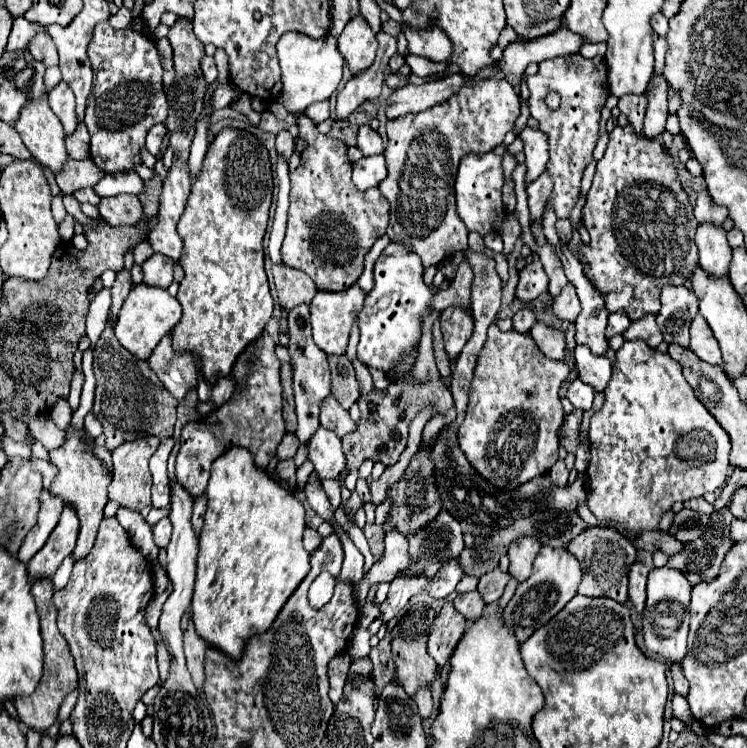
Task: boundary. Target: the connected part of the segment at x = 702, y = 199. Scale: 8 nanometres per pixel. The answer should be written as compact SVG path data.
M701 191L697 197L697 205L695 205L695 219L699 223L711 223L719 227L727 219L727 209L715 205L711 195L707 191Z

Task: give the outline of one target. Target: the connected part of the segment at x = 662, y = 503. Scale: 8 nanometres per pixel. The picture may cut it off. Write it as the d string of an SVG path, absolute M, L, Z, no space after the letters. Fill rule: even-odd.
M625 341L617 351L617 369L605 387L605 403L591 417L589 449L589 509L603 525L613 523L613 527L625 535L625 539L635 543L635 535L639 535L639 531L659 527L663 513L667 513L673 503L703 497L705 493L719 491L725 485L731 439L723 427L719 427L717 419L695 397L675 359L671 359L667 353L647 347L643 341Z

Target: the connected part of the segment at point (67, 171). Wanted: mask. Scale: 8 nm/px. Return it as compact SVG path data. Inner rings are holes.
M69 159L63 171L57 175L57 185L65 195L73 195L77 189L95 187L103 179L103 171L95 167L91 159L87 161L73 161Z

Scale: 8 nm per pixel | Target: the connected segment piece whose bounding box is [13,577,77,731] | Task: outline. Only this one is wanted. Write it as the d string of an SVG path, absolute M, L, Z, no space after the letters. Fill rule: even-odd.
M47 577L35 579L33 585L31 585L31 593L35 597L37 613L39 613L39 619L41 619L41 637L43 637L43 653L45 653L43 677L41 677L35 693L25 695L25 697L15 697L13 703L15 703L15 709L19 713L19 719L27 727L31 727L35 731L45 731L47 727L51 727L55 723L55 717L57 717L57 711L59 711L63 699L77 687L77 671L75 671L75 663L71 659L67 641L63 639L61 631L57 629L57 611L55 611L55 605L53 605L55 589L53 589L51 579L47 579Z

